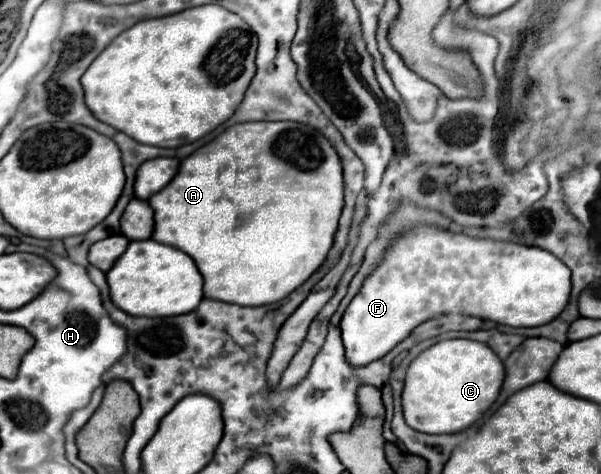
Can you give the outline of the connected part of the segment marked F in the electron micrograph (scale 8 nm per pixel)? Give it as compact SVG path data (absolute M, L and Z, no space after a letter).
M417 226L387 248L383 262L369 278L365 278L359 294L347 306L341 318L345 358L353 368L367 366L391 352L391 348L405 340L421 322L449 312L477 316L513 328L543 326L555 320L567 308L569 294L571 270L551 252L521 244L517 246L509 242L469 238L465 234L451 234L433 226Z

